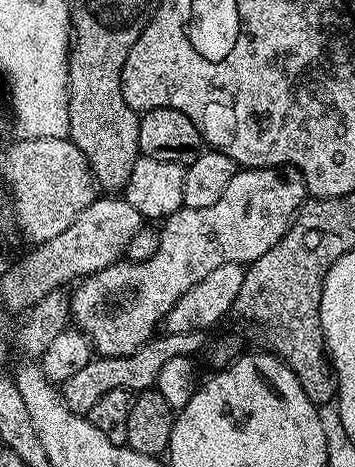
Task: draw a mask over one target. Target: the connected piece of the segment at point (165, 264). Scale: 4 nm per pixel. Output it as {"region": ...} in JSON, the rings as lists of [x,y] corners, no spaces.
{"region":[[[275,167],[273,169],[243,169],[224,187],[220,199],[212,207],[178,209],[165,218],[160,229],[159,247],[146,261],[134,262],[123,259],[117,265],[109,265],[104,271],[81,278],[78,290],[71,292],[70,315],[73,324],[90,340],[93,352],[99,357],[127,357],[145,341],[155,336],[154,329],[163,324],[168,311],[204,275],[212,275],[216,267],[225,265],[245,266],[268,251],[285,235],[299,209],[307,200],[306,182],[297,169]]]}

